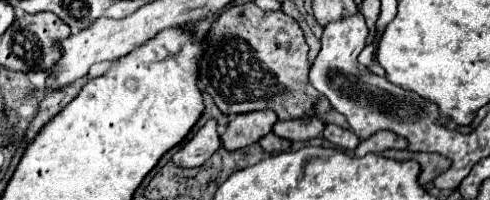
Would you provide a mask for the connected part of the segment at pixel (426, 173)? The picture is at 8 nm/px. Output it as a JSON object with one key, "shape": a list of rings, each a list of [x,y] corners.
{"shape":[[[385,150],[383,152],[387,158],[393,160],[417,160],[421,164],[421,184],[433,182],[447,166],[451,166],[449,158],[443,158],[441,154],[425,154],[425,152],[411,152],[411,150]]]}

